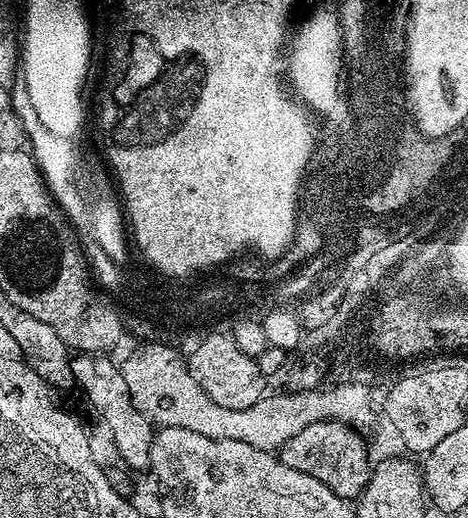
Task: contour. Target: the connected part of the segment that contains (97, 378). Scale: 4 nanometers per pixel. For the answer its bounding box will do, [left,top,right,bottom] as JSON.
[71,352,155,472]

